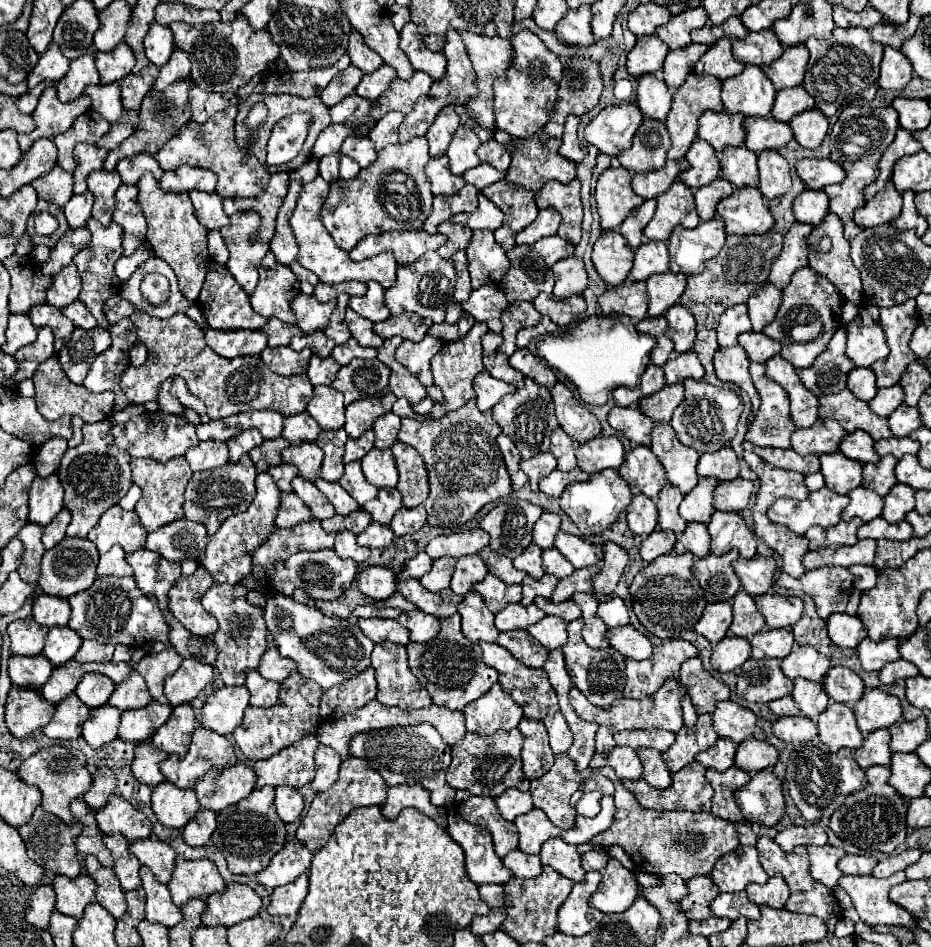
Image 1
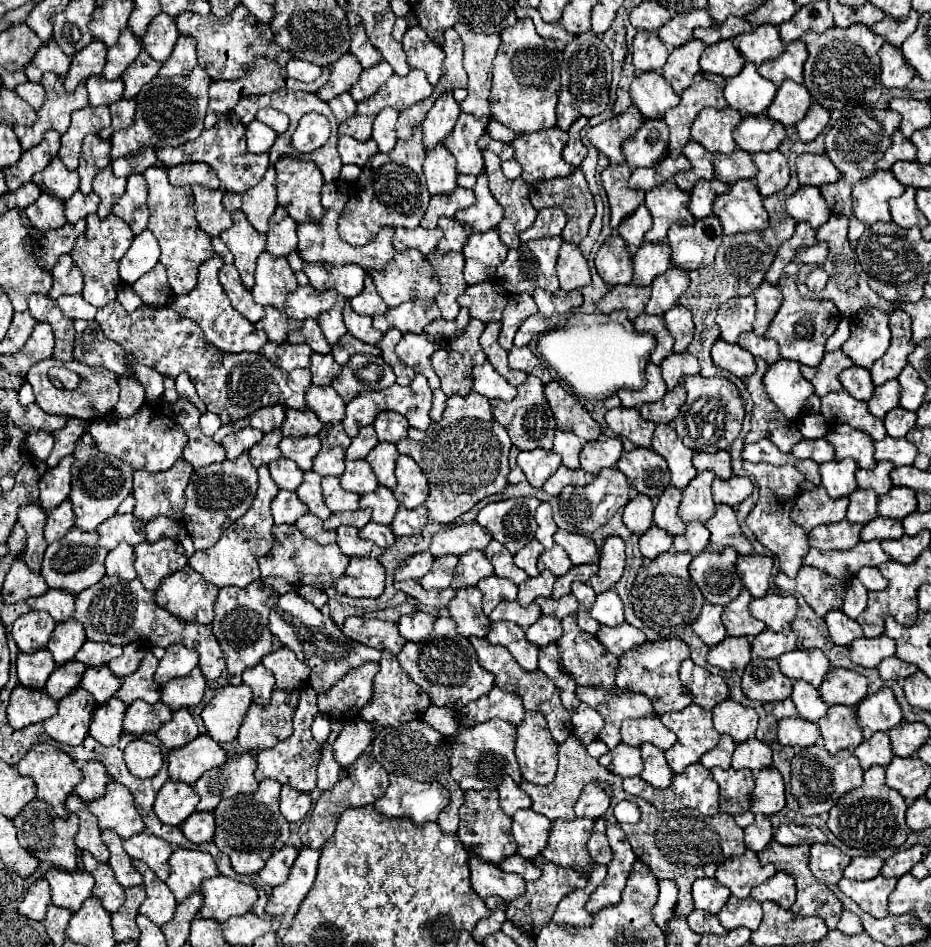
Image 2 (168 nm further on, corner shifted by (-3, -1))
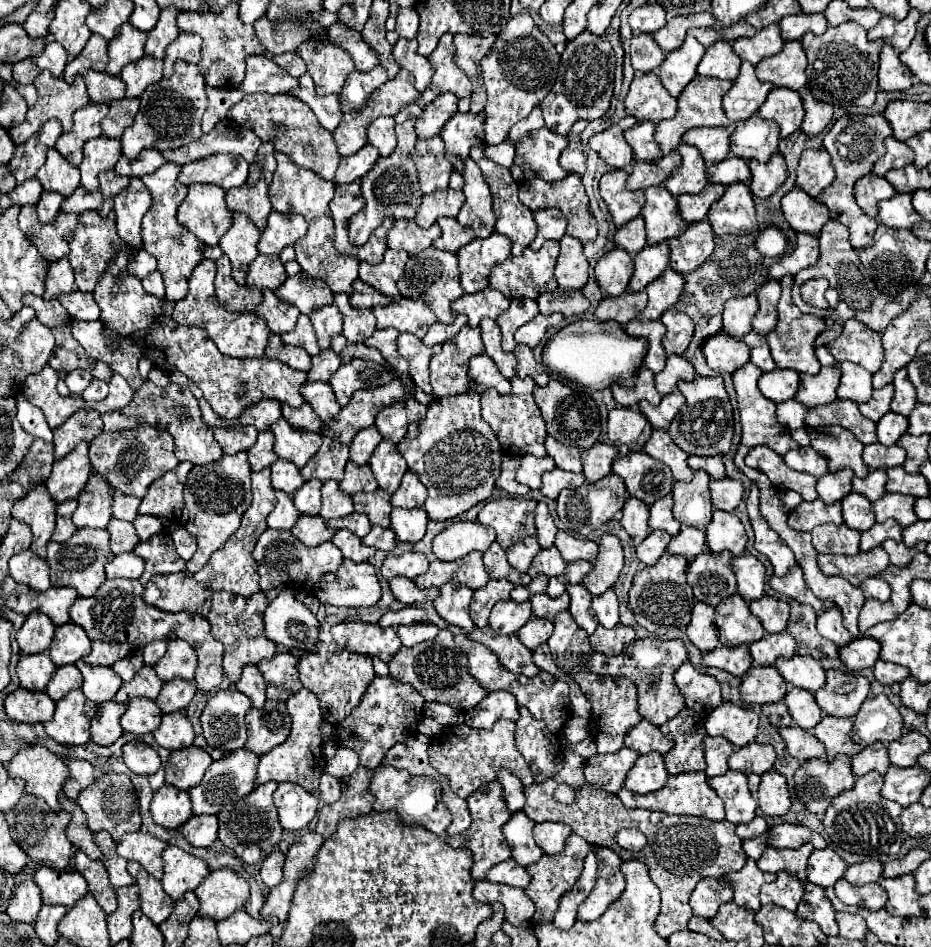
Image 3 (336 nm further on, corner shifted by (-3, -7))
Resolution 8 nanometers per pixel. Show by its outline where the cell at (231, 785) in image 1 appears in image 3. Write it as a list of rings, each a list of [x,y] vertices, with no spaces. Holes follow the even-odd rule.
[[[238,749],[238,751],[232,751],[230,755],[226,755],[224,759],[218,759],[214,761],[204,779],[192,787],[190,797],[192,797],[192,809],[194,809],[194,815],[206,815],[206,813],[218,813],[228,801],[234,801],[234,799],[242,799],[246,797],[254,787],[256,787],[256,765],[258,765],[258,755],[248,751],[248,749]]]

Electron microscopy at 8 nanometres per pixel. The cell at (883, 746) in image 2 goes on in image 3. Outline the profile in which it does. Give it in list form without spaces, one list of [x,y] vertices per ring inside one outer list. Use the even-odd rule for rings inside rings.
[[[874,743],[852,757],[854,775],[866,775],[868,771],[878,771],[880,775],[886,775],[888,767],[890,767],[888,749],[884,743]]]

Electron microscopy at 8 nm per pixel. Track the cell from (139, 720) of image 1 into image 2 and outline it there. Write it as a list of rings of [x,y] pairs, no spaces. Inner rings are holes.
[[[134,701],[128,705],[124,715],[124,731],[132,735],[144,735],[144,733],[156,733],[162,723],[166,723],[172,717],[172,711],[162,703],[146,703],[146,701]]]

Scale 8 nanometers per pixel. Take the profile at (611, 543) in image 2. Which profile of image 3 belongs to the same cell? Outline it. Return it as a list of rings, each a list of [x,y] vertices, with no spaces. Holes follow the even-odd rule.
[[[604,535],[600,539],[600,553],[596,557],[594,569],[582,579],[582,585],[592,595],[600,595],[616,583],[622,567],[624,567],[624,555],[622,555],[622,547],[620,547],[618,537]]]

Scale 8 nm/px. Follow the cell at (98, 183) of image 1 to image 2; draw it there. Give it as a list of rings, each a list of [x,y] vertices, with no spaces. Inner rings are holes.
[[[106,167],[94,177],[94,193],[100,197],[100,207],[98,207],[98,217],[106,217],[114,203],[122,197],[126,189],[126,179],[124,177],[114,177],[112,169]]]

